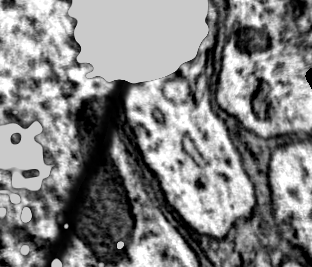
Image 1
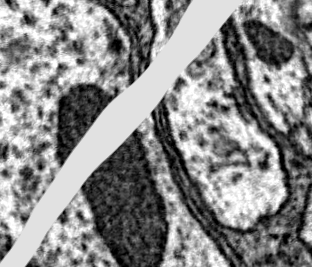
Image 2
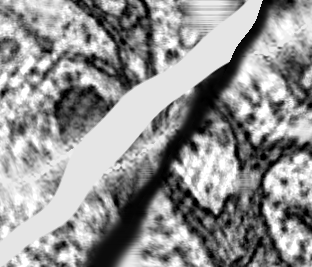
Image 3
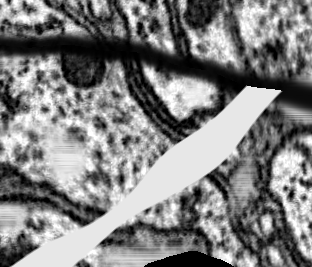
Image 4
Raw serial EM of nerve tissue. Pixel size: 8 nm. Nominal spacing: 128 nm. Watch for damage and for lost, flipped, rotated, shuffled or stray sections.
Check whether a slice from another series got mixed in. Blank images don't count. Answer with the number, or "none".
none

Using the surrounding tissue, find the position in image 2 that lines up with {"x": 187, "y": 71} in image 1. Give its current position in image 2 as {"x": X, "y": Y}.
{"x": 223, "y": 82}

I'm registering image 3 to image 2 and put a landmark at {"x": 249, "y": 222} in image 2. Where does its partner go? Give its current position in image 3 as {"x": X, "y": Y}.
{"x": 226, "y": 220}

